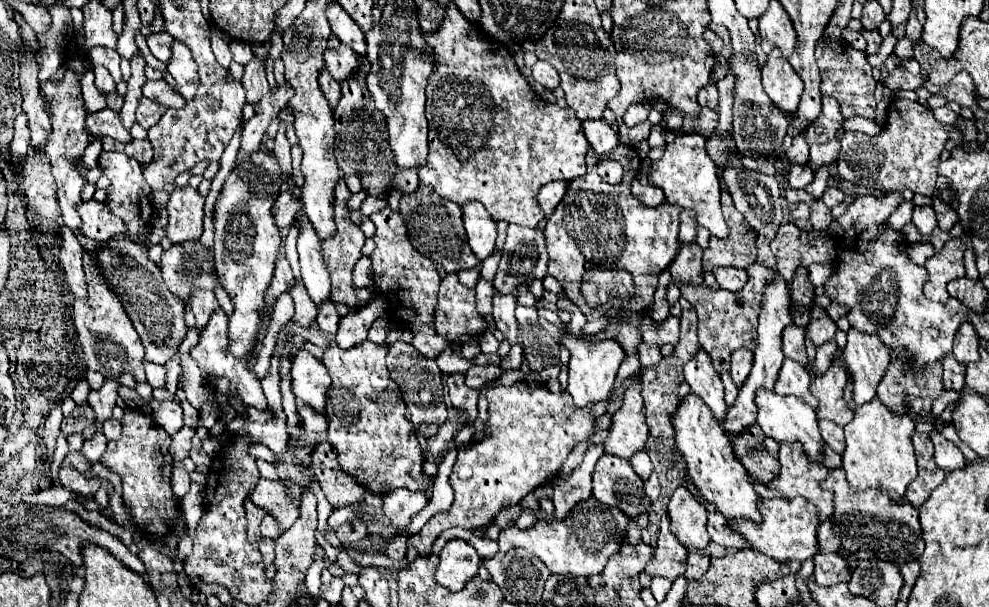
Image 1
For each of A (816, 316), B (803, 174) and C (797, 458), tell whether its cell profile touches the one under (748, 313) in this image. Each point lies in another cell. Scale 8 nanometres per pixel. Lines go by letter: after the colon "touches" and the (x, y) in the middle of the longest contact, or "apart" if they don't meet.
A: apart
B: apart
C: apart

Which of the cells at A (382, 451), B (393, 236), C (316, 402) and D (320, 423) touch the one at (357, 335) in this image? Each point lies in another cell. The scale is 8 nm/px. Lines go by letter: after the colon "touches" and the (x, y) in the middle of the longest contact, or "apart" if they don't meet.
A: touches (348, 347)
B: touches (387, 303)
C: apart
D: apart

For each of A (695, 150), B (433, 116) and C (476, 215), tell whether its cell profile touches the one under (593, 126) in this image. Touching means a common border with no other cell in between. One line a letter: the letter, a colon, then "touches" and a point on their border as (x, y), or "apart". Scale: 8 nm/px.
A: apart
B: touches (585, 135)
C: apart

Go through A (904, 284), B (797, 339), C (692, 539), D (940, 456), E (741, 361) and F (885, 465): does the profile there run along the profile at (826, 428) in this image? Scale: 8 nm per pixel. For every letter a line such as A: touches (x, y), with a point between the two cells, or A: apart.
A: apart
B: apart
C: apart
D: apart
E: apart
F: touches (845, 440)

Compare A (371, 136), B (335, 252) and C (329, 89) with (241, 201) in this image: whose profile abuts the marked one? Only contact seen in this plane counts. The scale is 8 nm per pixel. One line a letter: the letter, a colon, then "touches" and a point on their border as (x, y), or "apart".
A: apart
B: apart
C: apart

